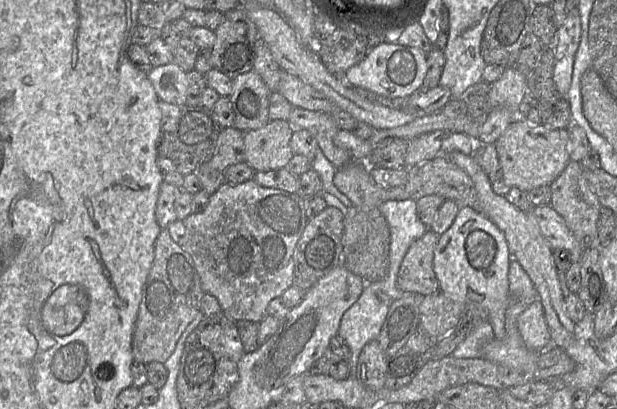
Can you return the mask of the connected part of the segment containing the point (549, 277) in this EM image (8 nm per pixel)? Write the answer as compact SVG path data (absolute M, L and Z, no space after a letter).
M460 151L446 154L447 159L456 164L471 178L476 189L482 213L487 216L503 232L512 258L516 259L530 277L540 299L546 323L551 334L551 346L560 347L565 351L574 339L575 324L567 315L565 297L558 278L558 269L553 261L553 249L550 247L536 220L528 212L521 211L511 204L505 196L493 191L492 183L482 167L475 161L473 155Z

